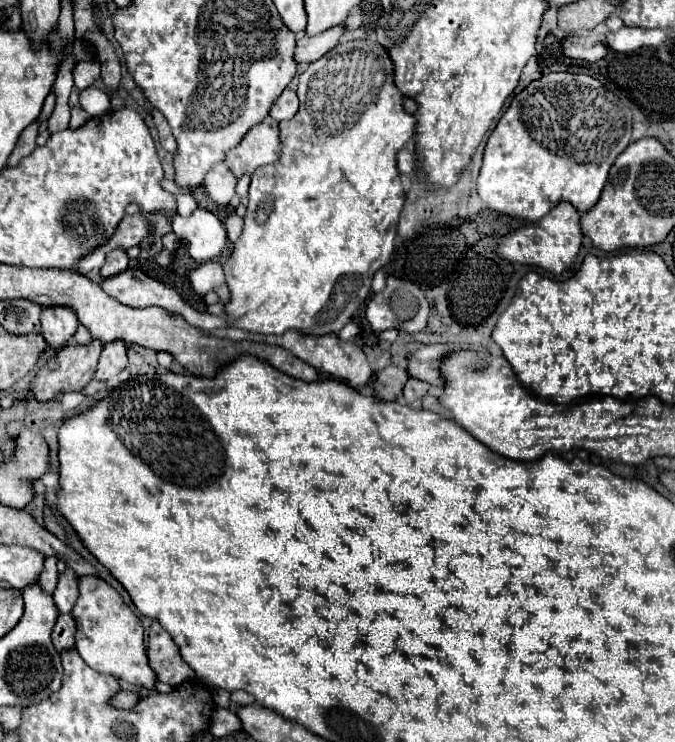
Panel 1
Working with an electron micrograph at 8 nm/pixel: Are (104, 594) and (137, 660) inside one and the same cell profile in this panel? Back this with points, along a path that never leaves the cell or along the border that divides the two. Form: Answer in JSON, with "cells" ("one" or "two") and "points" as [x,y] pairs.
{"cells":"one","points":[[115,650]]}

